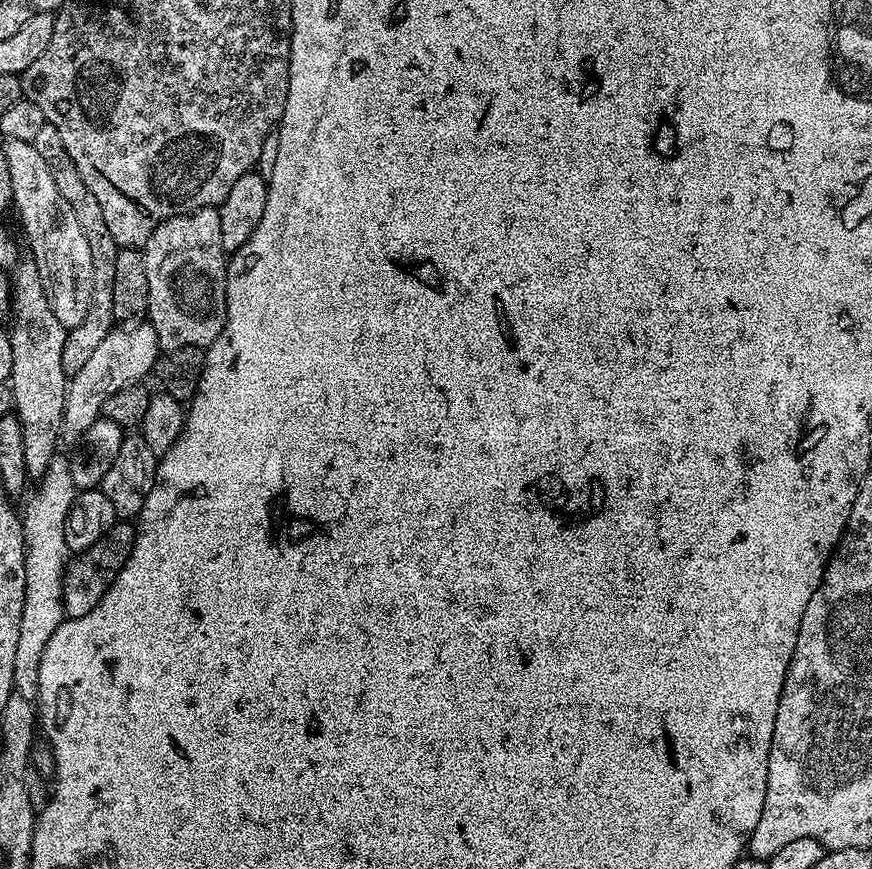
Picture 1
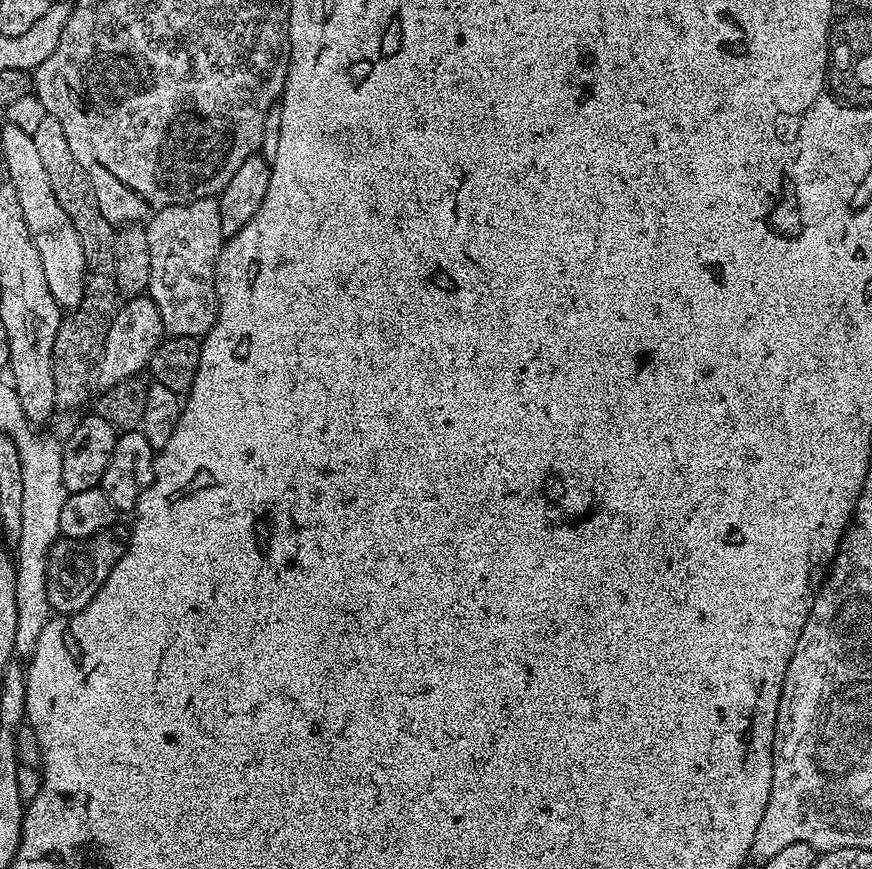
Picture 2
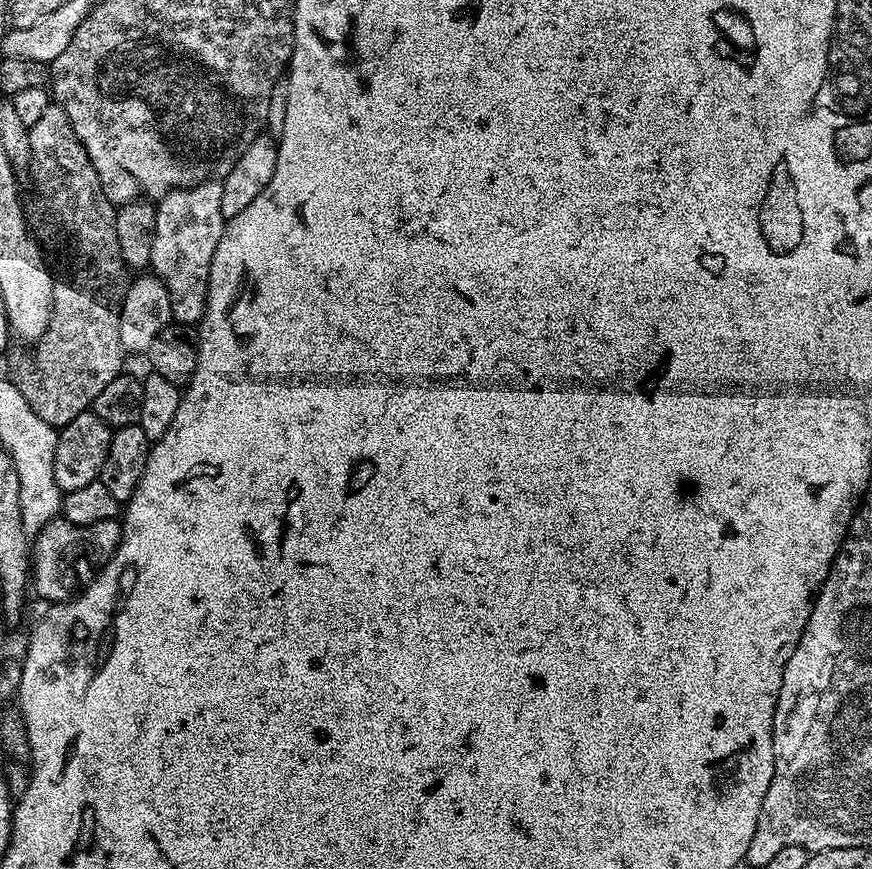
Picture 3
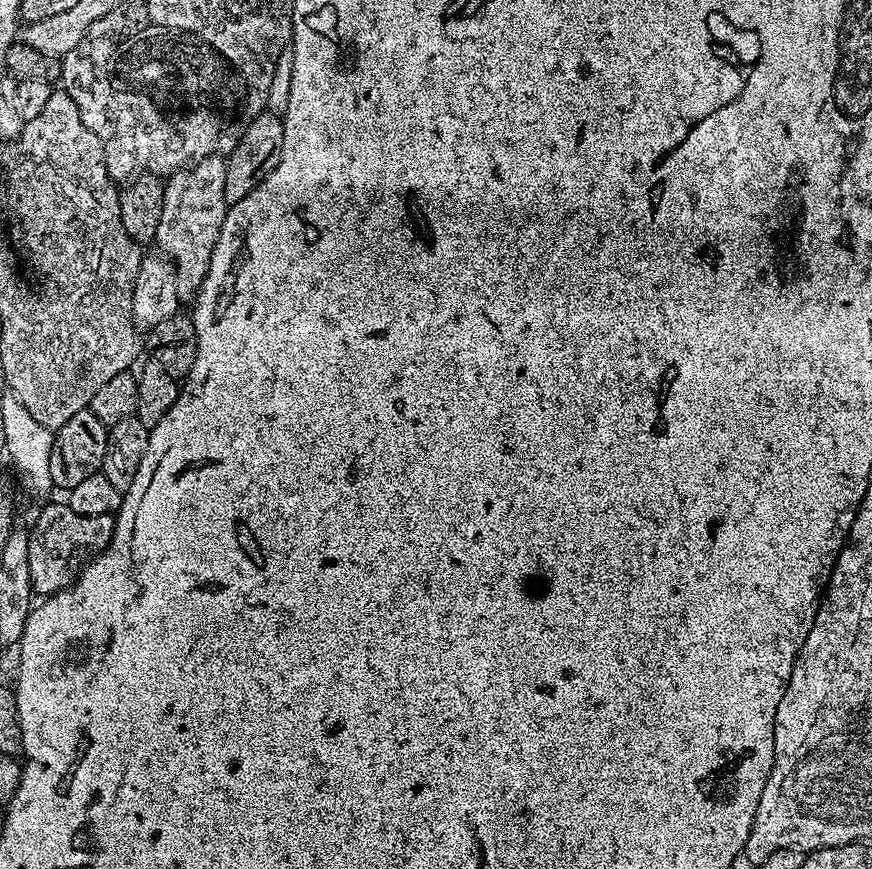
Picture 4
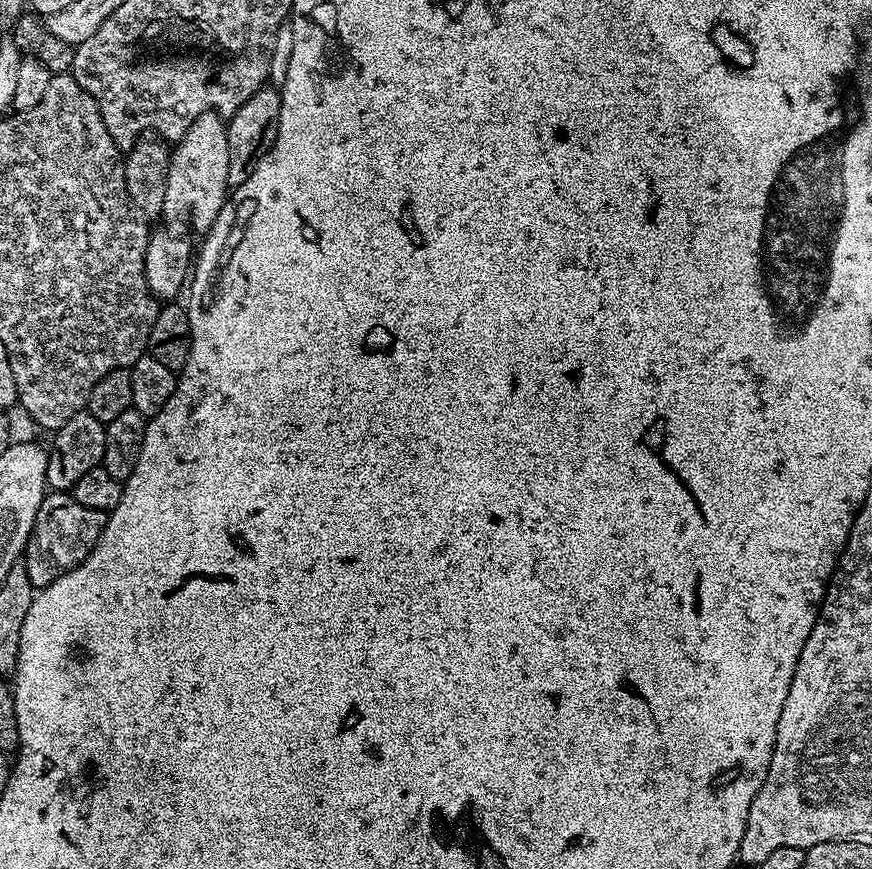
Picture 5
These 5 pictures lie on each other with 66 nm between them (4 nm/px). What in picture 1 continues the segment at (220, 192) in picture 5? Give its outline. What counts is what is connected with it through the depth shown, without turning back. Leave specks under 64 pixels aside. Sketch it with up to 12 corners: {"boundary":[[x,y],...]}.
{"boundary":[[215,207],[142,245],[146,319],[164,352],[207,350],[226,322]]}

